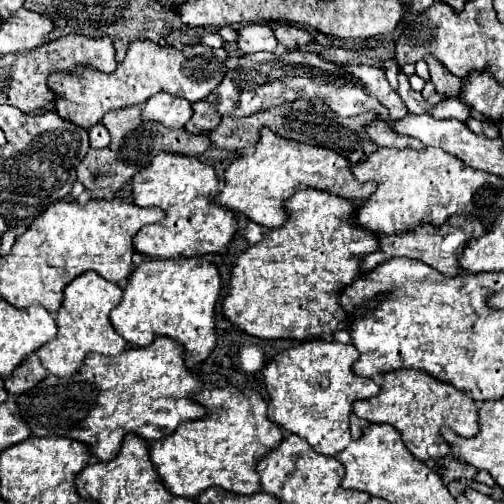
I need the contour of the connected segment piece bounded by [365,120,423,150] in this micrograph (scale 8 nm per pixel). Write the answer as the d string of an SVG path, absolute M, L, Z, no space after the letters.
M375 120L369 126L365 126L365 132L369 132L369 138L383 148L413 148L413 150L423 150L419 140L413 140L411 136L403 136L389 128L383 120Z

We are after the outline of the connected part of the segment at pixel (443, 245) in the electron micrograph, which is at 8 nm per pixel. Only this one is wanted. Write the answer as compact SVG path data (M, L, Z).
M455 214L455 216L449 216L441 226L433 226L427 222L427 224L413 228L413 230L407 230L403 234L393 234L393 236L383 234L383 236L377 236L379 250L361 260L361 272L365 274L365 272L373 270L375 266L379 266L391 258L411 258L411 260L419 260L419 262L435 268L443 276L457 276L457 274L461 274L461 268L457 268L457 256L461 254L465 240L479 238L485 232L487 230L479 220L465 218L463 214Z

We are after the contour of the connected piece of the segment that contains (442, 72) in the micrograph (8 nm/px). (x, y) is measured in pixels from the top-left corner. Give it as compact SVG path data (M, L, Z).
M427 56L425 62L429 66L429 76L431 76L431 82L435 84L437 92L447 94L447 96L457 96L457 90L461 86L461 80L457 76L453 76L451 72L447 72L445 66L437 58Z

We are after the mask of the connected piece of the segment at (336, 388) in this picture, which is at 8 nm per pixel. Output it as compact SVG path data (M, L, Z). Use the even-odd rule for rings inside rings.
M309 340L299 346L279 352L265 368L263 378L269 392L269 420L281 430L291 432L307 440L315 452L325 456L337 456L349 442L349 414L353 402L359 398L369 398L379 392L379 386L371 378L359 378L353 374L353 362L359 358L359 352L351 344L339 344L333 340Z

